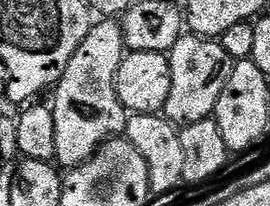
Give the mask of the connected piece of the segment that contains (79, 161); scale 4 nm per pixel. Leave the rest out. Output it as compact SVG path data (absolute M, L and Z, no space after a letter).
M104 17L93 22L86 41L70 57L70 65L66 65L66 73L62 73L50 100L54 113L55 162L61 168L82 165L107 139L124 135L129 112L124 110L116 92L116 74L125 54L123 26L115 18Z

